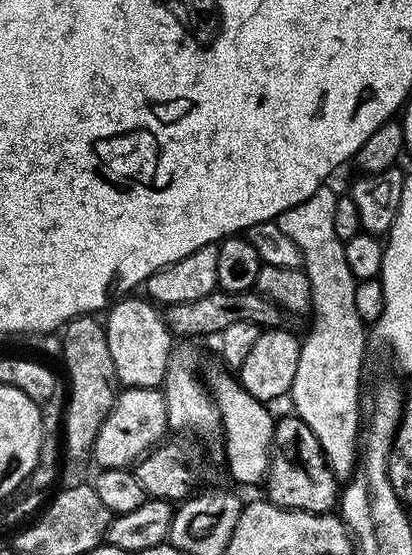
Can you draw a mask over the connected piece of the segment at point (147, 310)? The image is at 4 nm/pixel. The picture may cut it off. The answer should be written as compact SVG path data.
M124 298L113 303L107 313L106 327L116 378L125 389L160 388L168 373L174 337L168 329L167 319L155 303L144 298L132 299L136 298Z

